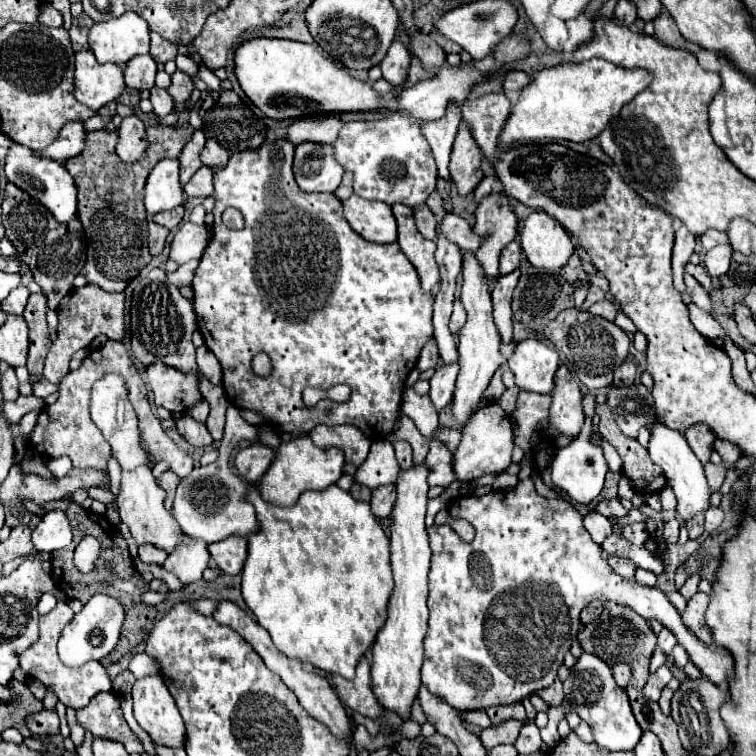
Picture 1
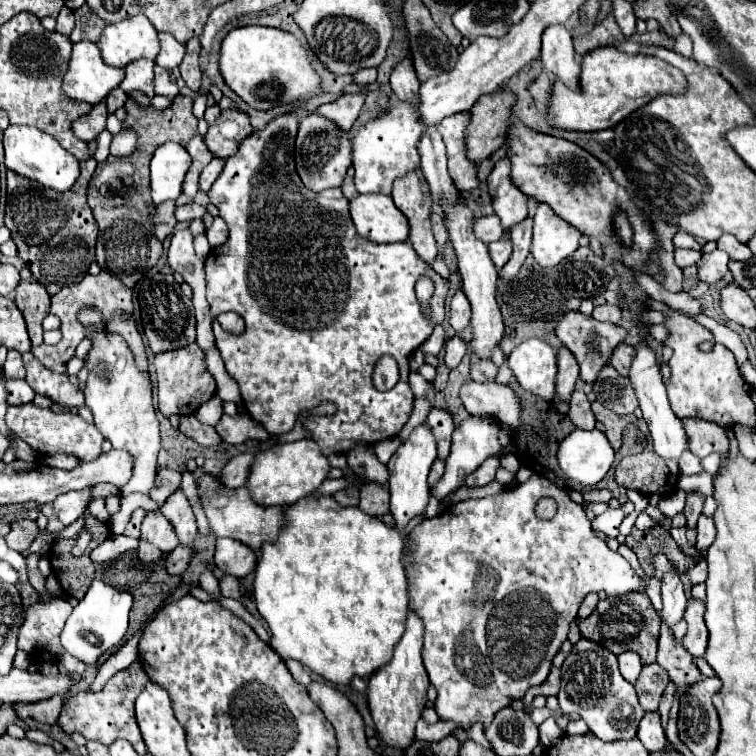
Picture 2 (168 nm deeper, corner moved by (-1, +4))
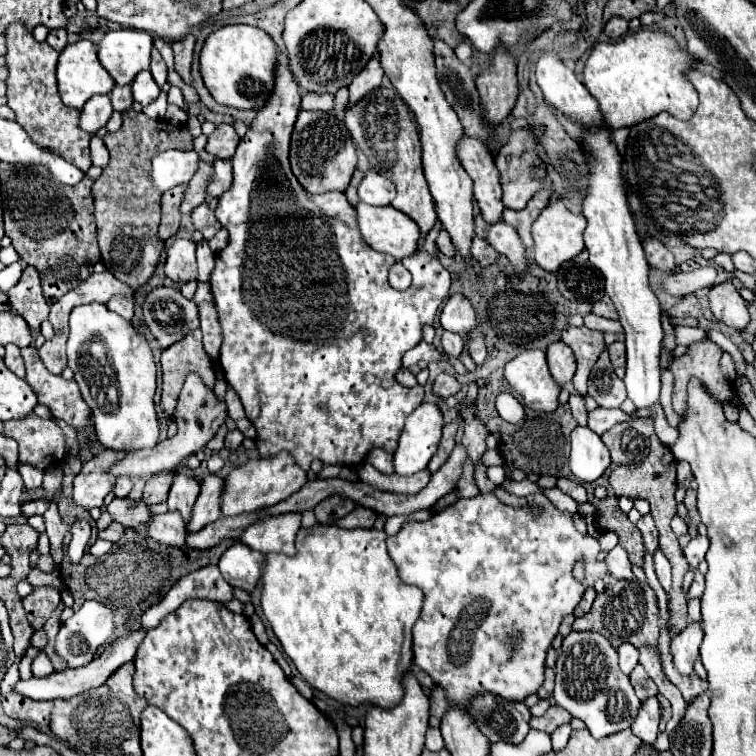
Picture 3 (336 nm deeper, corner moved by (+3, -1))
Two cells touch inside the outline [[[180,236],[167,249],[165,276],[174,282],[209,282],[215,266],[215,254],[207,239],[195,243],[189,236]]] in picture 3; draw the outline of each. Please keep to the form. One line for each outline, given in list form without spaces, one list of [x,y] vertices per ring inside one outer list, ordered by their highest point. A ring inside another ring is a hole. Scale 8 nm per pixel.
[[[180,236],[167,249],[166,263],[163,265],[165,276],[174,282],[198,282],[196,245],[189,236]]]
[[[202,239],[202,241],[196,244],[195,254],[197,259],[198,282],[209,282],[215,266],[215,254],[210,249],[207,239]]]

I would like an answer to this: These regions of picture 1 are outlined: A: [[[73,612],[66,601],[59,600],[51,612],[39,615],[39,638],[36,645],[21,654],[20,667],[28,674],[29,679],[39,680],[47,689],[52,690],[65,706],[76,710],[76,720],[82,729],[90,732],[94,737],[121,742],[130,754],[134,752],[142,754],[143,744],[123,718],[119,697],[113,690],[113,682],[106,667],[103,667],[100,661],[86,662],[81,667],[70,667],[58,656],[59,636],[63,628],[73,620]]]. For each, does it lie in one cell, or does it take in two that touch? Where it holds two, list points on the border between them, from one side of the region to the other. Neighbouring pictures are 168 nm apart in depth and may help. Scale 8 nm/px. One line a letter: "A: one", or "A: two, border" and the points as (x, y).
A: two, border (114, 692), (101, 691), (76, 711)

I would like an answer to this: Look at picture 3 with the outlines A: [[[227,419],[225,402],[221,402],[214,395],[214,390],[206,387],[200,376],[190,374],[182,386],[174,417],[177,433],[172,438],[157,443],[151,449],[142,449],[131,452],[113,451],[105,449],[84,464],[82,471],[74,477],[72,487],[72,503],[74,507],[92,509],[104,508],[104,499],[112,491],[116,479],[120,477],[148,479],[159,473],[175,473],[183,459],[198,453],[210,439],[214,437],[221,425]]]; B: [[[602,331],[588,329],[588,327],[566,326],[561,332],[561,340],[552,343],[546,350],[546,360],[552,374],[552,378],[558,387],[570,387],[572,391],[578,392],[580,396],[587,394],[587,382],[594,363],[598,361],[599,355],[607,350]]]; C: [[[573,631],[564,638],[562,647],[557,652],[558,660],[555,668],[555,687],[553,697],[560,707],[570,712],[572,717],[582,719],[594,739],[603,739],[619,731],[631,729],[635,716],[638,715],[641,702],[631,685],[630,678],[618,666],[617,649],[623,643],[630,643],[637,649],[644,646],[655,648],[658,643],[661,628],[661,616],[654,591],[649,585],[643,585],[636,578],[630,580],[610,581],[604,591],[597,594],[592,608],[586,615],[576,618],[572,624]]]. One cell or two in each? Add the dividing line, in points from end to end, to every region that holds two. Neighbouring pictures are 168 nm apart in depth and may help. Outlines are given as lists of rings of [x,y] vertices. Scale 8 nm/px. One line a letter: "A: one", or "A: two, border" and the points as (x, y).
A: two, border (125, 453), (122, 458), (117, 459), (105, 471), (115, 479)
B: two, border (560, 340), (571, 348), (575, 358), (576, 367), (571, 378), (571, 384)
C: two, border (573, 631), (596, 631), (604, 635), (616, 649)

